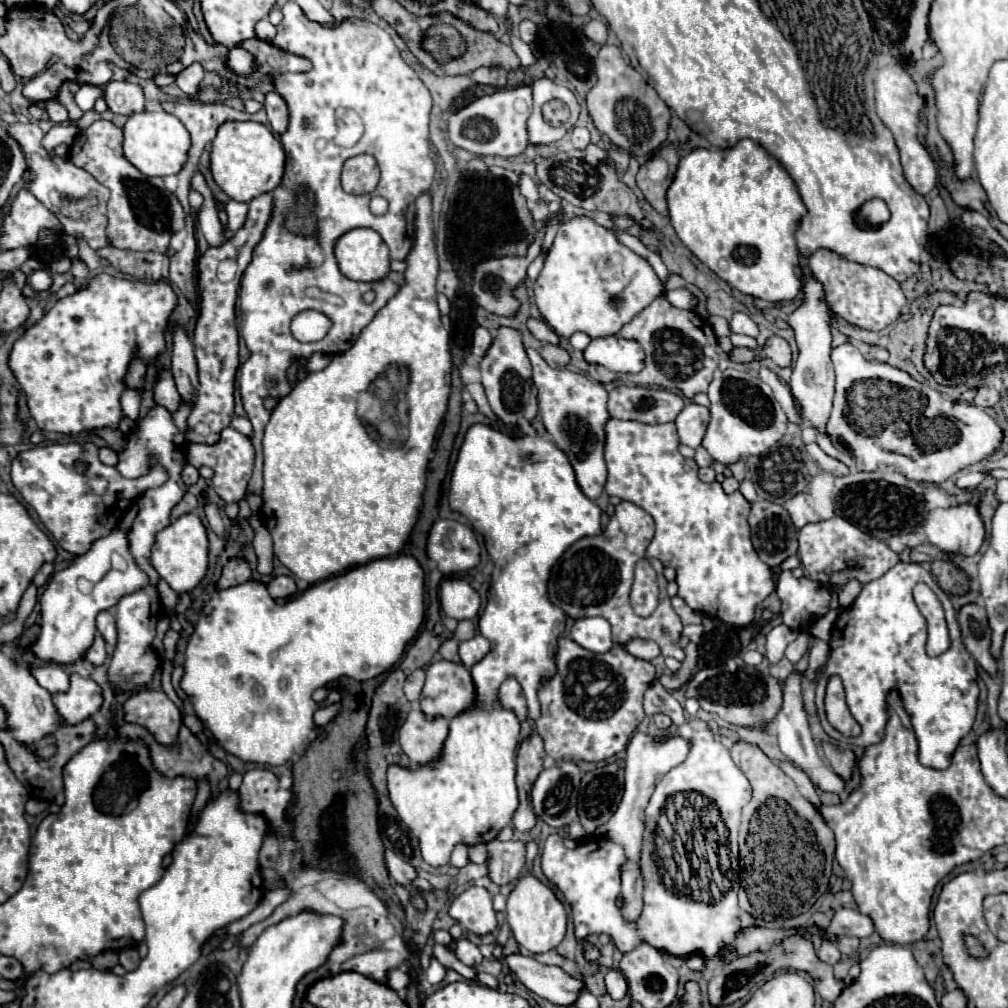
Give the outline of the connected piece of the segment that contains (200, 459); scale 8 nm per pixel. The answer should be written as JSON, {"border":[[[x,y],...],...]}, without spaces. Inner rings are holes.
{"border":[[[227,426],[221,432],[221,438],[217,444],[213,446],[205,446],[205,444],[189,444],[187,448],[187,460],[193,466],[209,466],[215,470],[213,476],[213,490],[225,500],[225,502],[241,502],[245,498],[247,492],[247,484],[251,478],[251,470],[253,470],[253,462],[255,462],[255,450],[253,444],[249,442],[247,436],[243,436],[241,432],[237,432],[235,428]]]}

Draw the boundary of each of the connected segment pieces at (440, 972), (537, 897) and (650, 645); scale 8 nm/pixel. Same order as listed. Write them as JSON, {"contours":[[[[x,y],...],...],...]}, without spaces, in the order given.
{"contours":[[[[431,956],[431,962],[429,962],[427,970],[425,970],[425,976],[427,976],[427,980],[429,980],[431,984],[439,984],[439,982],[445,978],[445,966],[439,964],[435,956]]],[[[525,874],[523,878],[519,878],[513,892],[509,894],[507,922],[509,922],[509,928],[511,928],[517,944],[521,948],[529,950],[531,954],[545,954],[545,952],[555,950],[561,944],[561,940],[565,938],[565,930],[567,930],[567,916],[565,916],[563,904],[533,874]]],[[[635,638],[635,640],[625,644],[625,650],[631,652],[633,656],[641,658],[641,660],[653,660],[653,658],[661,656],[659,646],[653,640],[639,640],[639,638]]]]}

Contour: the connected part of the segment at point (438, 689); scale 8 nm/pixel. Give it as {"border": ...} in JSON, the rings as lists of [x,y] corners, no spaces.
{"border":[[[439,660],[439,662],[429,664],[425,688],[421,692],[419,702],[421,702],[421,712],[425,714],[425,718],[453,720],[457,714],[471,710],[477,704],[477,692],[475,692],[469,668],[463,666],[461,662],[447,662],[447,660]]]}

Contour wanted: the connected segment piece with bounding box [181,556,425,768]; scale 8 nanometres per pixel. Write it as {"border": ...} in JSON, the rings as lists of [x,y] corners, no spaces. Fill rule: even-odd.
{"border":[[[395,556],[395,558],[381,558],[381,560],[373,560],[365,566],[355,566],[345,574],[333,576],[329,580],[323,580],[319,584],[309,586],[305,592],[295,594],[293,598],[289,598],[287,602],[277,602],[271,598],[271,594],[267,592],[267,586],[263,582],[257,580],[249,580],[243,582],[239,586],[231,586],[227,590],[221,590],[217,594],[213,594],[213,598],[203,606],[203,612],[195,624],[195,630],[189,638],[187,650],[185,650],[185,674],[181,680],[181,688],[187,694],[189,702],[193,704],[193,710],[197,714],[197,718],[203,722],[203,726],[213,734],[213,738],[219,742],[219,746],[223,750],[227,750],[229,754],[245,760],[245,762],[253,762],[253,764],[263,764],[263,766],[283,766],[287,762],[291,762],[295,756],[303,756],[307,744],[311,742],[313,732],[317,730],[313,714],[319,708],[317,702],[313,702],[313,692],[325,684],[329,684],[331,680],[339,678],[339,676],[349,676],[357,681],[366,681],[385,674],[387,670],[391,670],[395,666],[395,662],[403,656],[407,642],[413,640],[423,624],[425,618],[425,576],[423,570],[419,566],[419,562],[413,556]]]}

